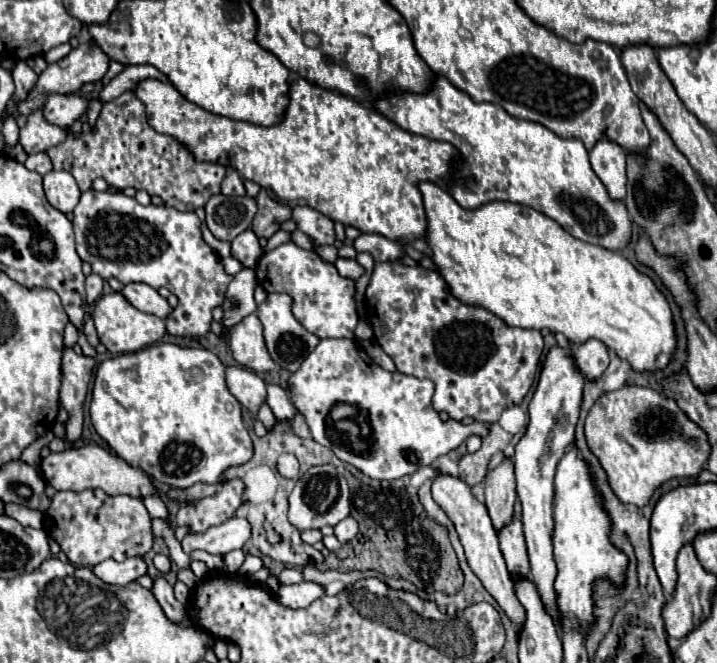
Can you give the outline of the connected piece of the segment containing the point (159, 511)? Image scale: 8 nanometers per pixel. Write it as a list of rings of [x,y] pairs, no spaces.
[[[145,496],[145,498],[141,498],[141,500],[143,500],[145,508],[149,510],[149,514],[151,514],[153,518],[167,518],[167,508],[165,508],[161,496]]]

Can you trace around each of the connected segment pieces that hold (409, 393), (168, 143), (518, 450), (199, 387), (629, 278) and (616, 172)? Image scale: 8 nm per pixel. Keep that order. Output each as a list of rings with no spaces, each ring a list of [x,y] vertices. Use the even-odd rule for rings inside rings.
[[[349,338],[319,340],[311,356],[289,376],[287,384],[289,398],[297,412],[303,414],[313,440],[375,480],[395,480],[413,474],[455,450],[469,436],[483,438],[489,434],[485,422],[473,422],[471,426],[455,420],[443,422],[431,404],[431,380],[383,370],[357,340]],[[337,404],[353,406],[359,416],[341,422],[331,420],[329,414]]]
[[[131,91],[103,106],[95,132],[81,138],[69,134],[65,142],[49,148],[47,154],[55,170],[73,174],[81,192],[89,190],[91,182],[101,176],[121,190],[147,190],[149,196],[159,196],[163,204],[181,212],[201,208],[213,194],[219,194],[219,184],[227,172],[227,166],[219,162],[197,162],[185,144],[155,132],[147,124],[145,105]]]
[[[555,346],[549,350],[547,360],[543,364],[539,384],[529,402],[529,426],[521,440],[515,446],[513,462],[517,476],[517,496],[523,510],[523,528],[527,540],[527,554],[531,562],[531,576],[539,588],[539,594],[545,602],[547,612],[559,624],[559,612],[555,604],[553,582],[557,576],[555,560],[553,560],[553,544],[551,544],[551,528],[553,528],[553,476],[557,462],[563,458],[567,448],[575,438],[575,424],[579,418],[579,406],[583,400],[585,380],[581,372],[575,368],[573,358],[567,350]]]
[[[161,342],[101,362],[89,412],[97,434],[129,466],[141,468],[153,480],[171,488],[189,488],[195,482],[217,484],[227,468],[241,466],[253,456],[253,442],[241,418],[241,404],[225,384],[225,366],[205,348],[181,348]]]
[[[423,182],[419,188],[427,212],[425,240],[433,250],[433,262],[439,266],[439,274],[449,284],[453,296],[463,304],[487,308],[509,326],[561,332],[573,344],[595,338],[621,360],[627,360],[635,372],[657,372],[669,366],[677,350],[677,332],[669,302],[655,282],[619,252],[577,240],[549,216],[521,204],[495,202],[477,210],[465,210],[437,184]]]
[[[599,140],[597,146],[589,152],[591,166],[601,178],[601,182],[607,186],[611,198],[623,200],[625,198],[625,150],[609,140]]]

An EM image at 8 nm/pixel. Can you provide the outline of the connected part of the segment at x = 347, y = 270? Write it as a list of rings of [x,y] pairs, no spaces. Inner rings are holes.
[[[337,258],[335,268],[337,268],[337,272],[339,272],[341,276],[351,278],[351,280],[357,280],[357,278],[361,278],[361,276],[365,274],[363,266],[361,266],[361,264],[357,264],[357,260],[345,260],[345,258]]]

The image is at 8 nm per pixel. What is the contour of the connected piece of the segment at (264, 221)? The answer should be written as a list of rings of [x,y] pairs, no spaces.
[[[263,188],[255,200],[257,200],[259,210],[255,214],[251,228],[259,238],[271,238],[281,228],[281,222],[291,218],[291,208],[283,202],[273,200]]]

